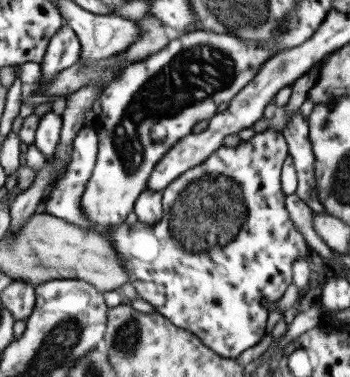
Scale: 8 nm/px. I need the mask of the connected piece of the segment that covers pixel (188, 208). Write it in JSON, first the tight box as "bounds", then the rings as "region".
{"bounds":[41,125,310,358],"region":[[[83,125],[75,134],[71,143],[72,150],[69,155],[70,160],[66,166],[65,173],[56,183],[49,186],[46,198],[44,196],[43,200],[41,200],[42,209],[45,213],[47,215],[53,215],[53,217],[57,217],[65,223],[69,223],[69,225],[77,225],[79,228],[89,228],[93,229],[93,231],[97,231],[97,233],[101,233],[101,235],[113,245],[115,253],[120,257],[123,267],[125,267],[125,273],[127,273],[127,283],[131,284],[135,289],[137,297],[143,299],[143,301],[147,301],[149,305],[155,308],[155,311],[159,312],[163,317],[166,317],[175,327],[190,331],[195,338],[199,339],[201,344],[207,346],[208,349],[211,349],[211,351],[217,353],[220,357],[237,358],[243,351],[259,343],[264,337],[263,335],[267,334],[267,332],[265,332],[265,329],[267,329],[265,323],[267,323],[267,313],[269,312],[267,308],[261,304],[261,299],[265,299],[265,301],[269,302],[277,301],[281,297],[283,291],[285,291],[285,288],[292,282],[291,268],[293,261],[297,261],[297,259],[301,258],[306,259],[310,256],[310,250],[305,241],[303,241],[303,235],[295,229],[295,225],[291,223],[289,215],[287,215],[287,210],[285,210],[284,207],[284,193],[280,190],[280,169],[281,166],[288,161],[287,157],[289,157],[286,141],[282,134],[276,132],[273,128],[265,127],[257,133],[254,133],[248,141],[243,143],[242,140],[239,140],[237,146],[226,147],[222,144],[218,148],[215,148],[215,151],[213,151],[211,155],[208,155],[199,165],[187,169],[180,177],[176,177],[163,188],[161,203],[163,216],[161,216],[161,220],[158,220],[151,226],[144,226],[141,225],[139,221],[136,221],[136,223],[131,226],[126,226],[125,223],[123,223],[119,226],[115,226],[115,228],[97,228],[95,224],[91,224],[91,222],[83,216],[81,204],[79,204],[85,182],[88,180],[96,160],[98,143],[95,130],[91,129],[90,126]]]}

